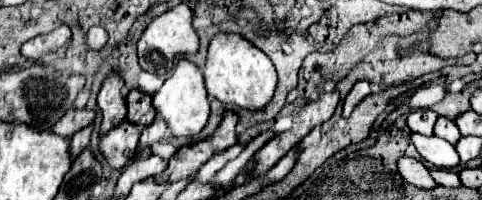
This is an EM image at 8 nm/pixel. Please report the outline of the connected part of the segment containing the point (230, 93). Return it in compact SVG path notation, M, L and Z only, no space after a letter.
M219 33L211 39L203 73L209 99L219 99L225 105L235 105L249 111L261 111L271 101L277 87L277 73L271 59L235 33Z

